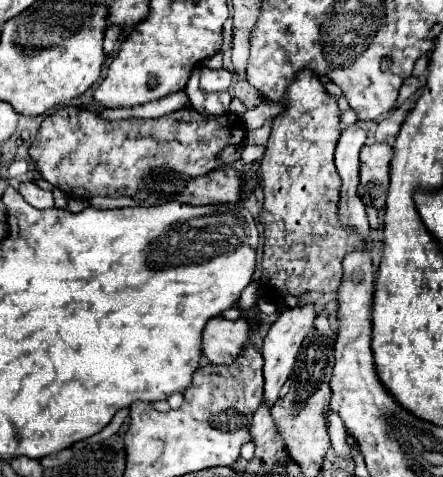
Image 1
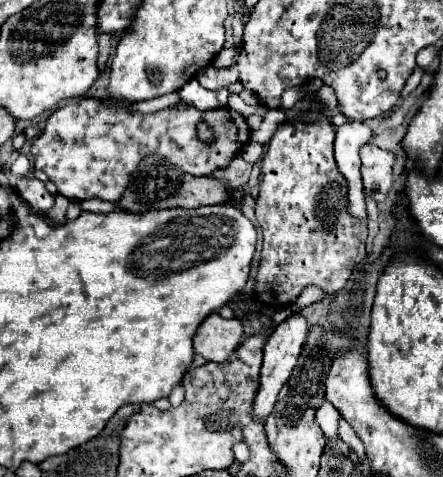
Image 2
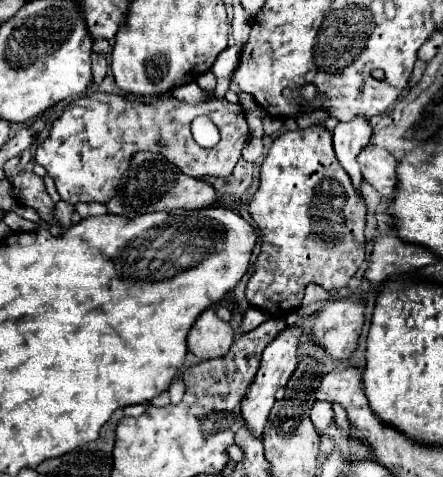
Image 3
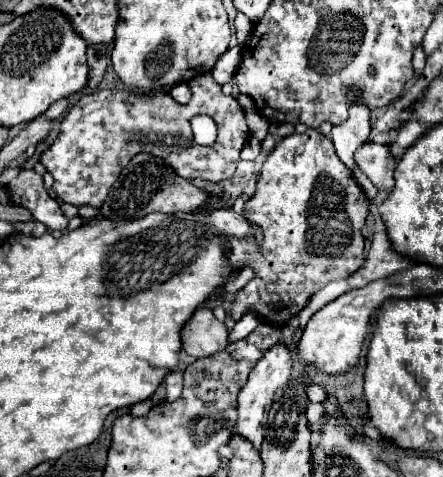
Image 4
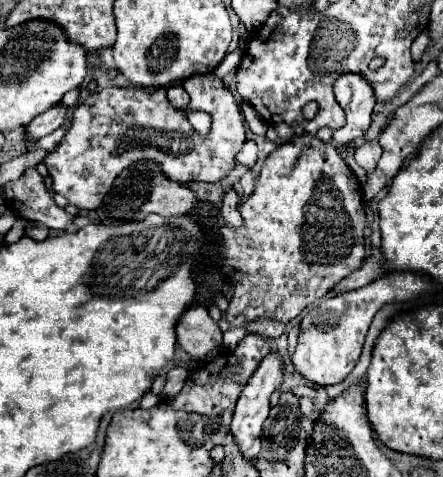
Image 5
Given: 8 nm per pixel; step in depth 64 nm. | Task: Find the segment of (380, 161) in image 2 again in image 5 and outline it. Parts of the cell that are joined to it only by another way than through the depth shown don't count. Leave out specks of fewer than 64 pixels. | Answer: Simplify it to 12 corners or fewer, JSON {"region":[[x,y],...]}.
{"region":[[376,140],[358,146],[356,164],[370,172],[382,156]]}

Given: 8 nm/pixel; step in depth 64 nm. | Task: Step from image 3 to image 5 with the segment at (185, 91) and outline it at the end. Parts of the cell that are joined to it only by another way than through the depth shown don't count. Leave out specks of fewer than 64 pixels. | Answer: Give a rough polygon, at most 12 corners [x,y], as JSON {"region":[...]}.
{"region":[[170,86],[168,102],[178,110],[190,104],[188,92],[182,86]]}

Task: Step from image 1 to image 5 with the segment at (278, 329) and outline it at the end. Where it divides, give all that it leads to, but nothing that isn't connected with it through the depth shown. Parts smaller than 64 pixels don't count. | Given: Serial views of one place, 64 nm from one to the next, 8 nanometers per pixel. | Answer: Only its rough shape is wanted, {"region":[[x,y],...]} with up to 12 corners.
{"region":[[268,354],[244,386],[230,432],[246,460],[260,452],[282,360]]}

